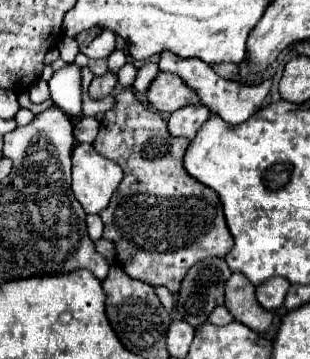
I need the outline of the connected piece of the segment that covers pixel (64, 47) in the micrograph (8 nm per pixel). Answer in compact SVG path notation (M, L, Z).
M67 36L61 38L61 42L57 44L57 48L61 52L61 60L65 60L65 62L73 62L75 56L79 54L79 44L77 44L75 38L67 38Z

